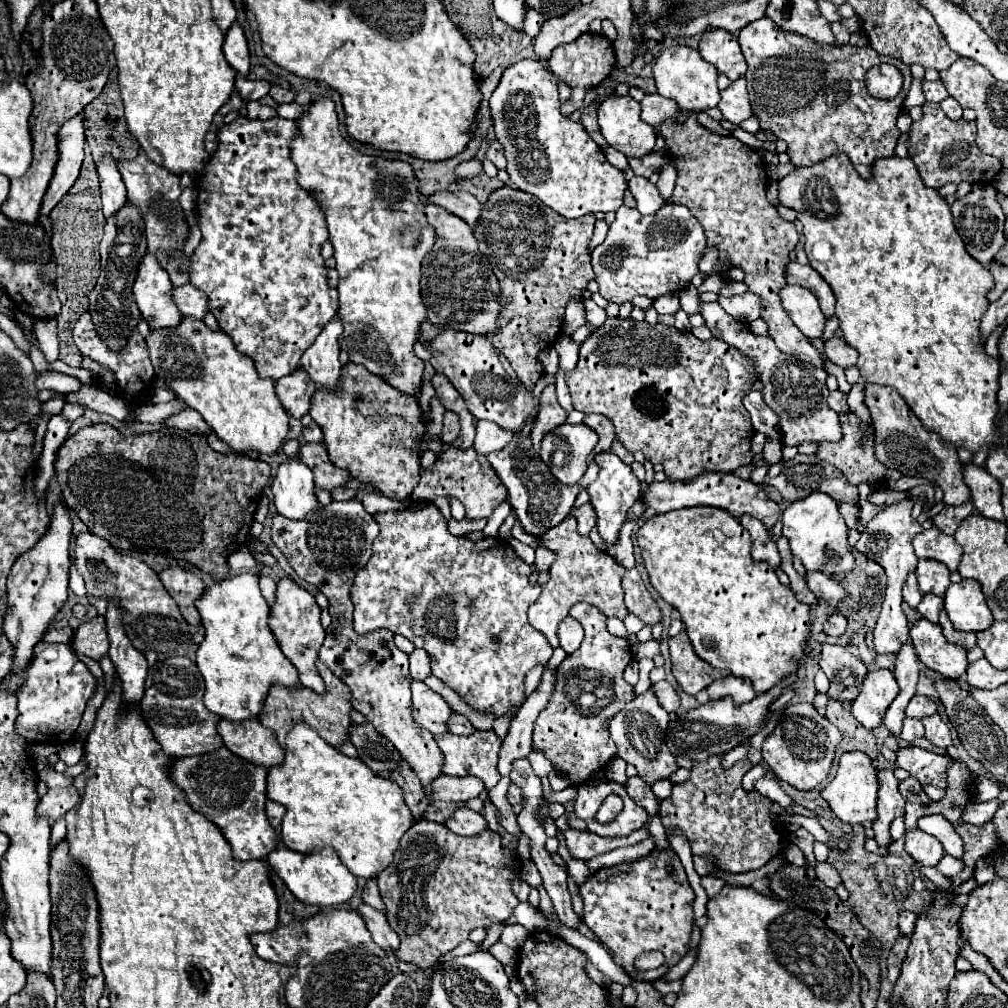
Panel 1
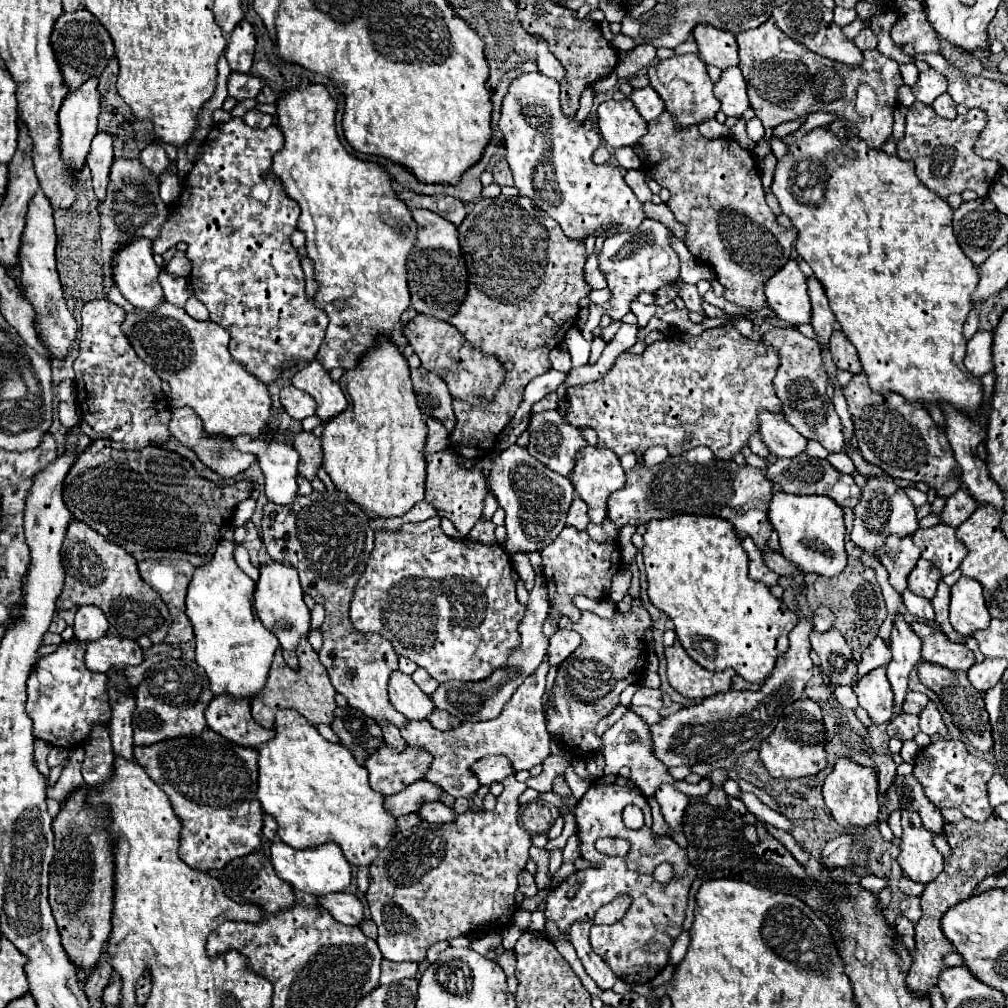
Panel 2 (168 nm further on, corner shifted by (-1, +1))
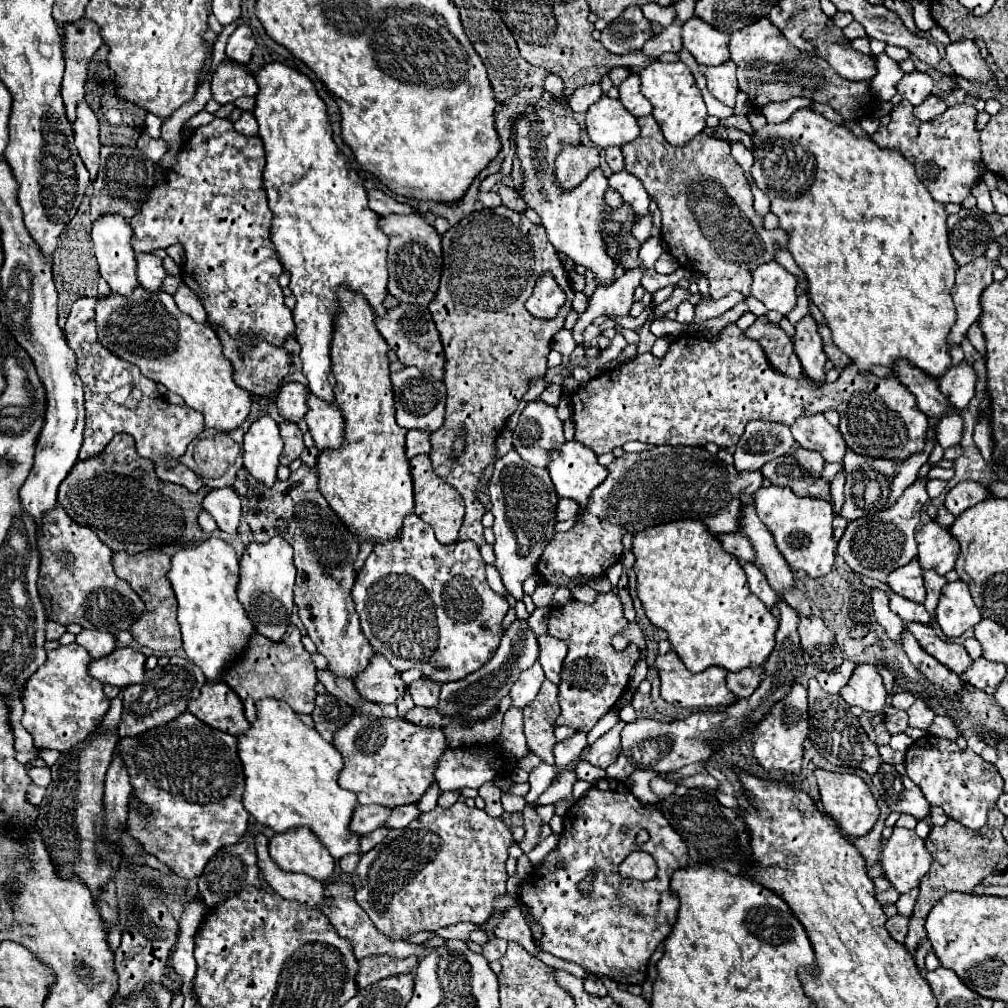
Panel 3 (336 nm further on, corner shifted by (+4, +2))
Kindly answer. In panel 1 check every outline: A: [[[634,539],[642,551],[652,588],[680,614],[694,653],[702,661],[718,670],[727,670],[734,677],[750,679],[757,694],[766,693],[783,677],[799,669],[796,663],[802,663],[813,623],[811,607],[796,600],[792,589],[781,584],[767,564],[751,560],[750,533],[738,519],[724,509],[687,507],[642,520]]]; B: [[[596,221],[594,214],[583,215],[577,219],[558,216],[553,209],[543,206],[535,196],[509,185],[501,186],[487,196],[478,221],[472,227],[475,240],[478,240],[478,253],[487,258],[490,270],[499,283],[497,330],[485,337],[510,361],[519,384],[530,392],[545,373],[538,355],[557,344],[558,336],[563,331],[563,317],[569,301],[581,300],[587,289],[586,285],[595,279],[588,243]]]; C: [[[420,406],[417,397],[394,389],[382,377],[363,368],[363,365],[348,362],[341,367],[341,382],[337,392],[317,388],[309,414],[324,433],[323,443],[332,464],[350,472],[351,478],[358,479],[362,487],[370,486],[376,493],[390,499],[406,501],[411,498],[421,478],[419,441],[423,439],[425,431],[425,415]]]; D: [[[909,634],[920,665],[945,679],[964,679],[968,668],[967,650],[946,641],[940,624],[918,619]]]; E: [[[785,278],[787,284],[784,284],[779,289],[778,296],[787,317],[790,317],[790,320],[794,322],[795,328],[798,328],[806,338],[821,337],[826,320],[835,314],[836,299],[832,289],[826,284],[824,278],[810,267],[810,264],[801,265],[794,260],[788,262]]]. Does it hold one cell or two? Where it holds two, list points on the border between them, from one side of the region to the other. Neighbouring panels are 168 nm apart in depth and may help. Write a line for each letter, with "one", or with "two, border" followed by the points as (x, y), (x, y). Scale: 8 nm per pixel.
A: one
B: one
C: one
D: one
E: two, border (787, 284), (799, 284), (808, 289), (817, 298), (818, 307), (825, 320)

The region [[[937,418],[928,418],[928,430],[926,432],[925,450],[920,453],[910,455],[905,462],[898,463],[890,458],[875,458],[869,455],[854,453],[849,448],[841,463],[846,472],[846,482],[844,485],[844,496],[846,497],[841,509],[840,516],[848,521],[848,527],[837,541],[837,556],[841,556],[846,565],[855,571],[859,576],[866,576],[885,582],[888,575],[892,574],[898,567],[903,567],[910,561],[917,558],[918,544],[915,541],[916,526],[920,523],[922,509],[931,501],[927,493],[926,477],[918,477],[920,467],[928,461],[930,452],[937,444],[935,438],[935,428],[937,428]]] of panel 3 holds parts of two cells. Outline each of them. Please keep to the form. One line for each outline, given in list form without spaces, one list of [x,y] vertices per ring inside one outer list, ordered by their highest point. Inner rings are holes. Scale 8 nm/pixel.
[[[928,418],[925,450],[910,455],[909,458],[902,463],[895,462],[895,460],[890,458],[875,458],[869,457],[869,455],[860,455],[847,448],[844,460],[841,463],[844,469],[846,469],[846,485],[844,485],[843,490],[846,499],[841,509],[840,516],[849,522],[866,515],[874,514],[877,511],[893,507],[894,503],[898,502],[898,498],[904,493],[904,490],[916,481],[920,467],[928,461],[928,456],[934,449],[934,445],[938,445],[937,438],[935,438],[935,428],[937,428],[937,423],[937,418]]]
[[[926,477],[916,478],[893,507],[849,521],[842,538],[837,541],[836,555],[841,556],[846,565],[859,576],[880,582],[885,582],[888,575],[898,567],[917,558],[916,526],[920,523],[922,509],[931,501],[927,493],[927,481]]]

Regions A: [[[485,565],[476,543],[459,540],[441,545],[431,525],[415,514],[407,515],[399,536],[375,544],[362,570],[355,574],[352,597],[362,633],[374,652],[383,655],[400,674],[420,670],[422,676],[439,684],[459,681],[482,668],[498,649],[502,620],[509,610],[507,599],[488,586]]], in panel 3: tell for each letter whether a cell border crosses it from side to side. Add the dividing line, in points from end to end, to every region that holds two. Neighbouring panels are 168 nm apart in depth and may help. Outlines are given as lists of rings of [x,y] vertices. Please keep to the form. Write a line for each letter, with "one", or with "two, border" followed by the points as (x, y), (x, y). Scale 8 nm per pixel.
A: one

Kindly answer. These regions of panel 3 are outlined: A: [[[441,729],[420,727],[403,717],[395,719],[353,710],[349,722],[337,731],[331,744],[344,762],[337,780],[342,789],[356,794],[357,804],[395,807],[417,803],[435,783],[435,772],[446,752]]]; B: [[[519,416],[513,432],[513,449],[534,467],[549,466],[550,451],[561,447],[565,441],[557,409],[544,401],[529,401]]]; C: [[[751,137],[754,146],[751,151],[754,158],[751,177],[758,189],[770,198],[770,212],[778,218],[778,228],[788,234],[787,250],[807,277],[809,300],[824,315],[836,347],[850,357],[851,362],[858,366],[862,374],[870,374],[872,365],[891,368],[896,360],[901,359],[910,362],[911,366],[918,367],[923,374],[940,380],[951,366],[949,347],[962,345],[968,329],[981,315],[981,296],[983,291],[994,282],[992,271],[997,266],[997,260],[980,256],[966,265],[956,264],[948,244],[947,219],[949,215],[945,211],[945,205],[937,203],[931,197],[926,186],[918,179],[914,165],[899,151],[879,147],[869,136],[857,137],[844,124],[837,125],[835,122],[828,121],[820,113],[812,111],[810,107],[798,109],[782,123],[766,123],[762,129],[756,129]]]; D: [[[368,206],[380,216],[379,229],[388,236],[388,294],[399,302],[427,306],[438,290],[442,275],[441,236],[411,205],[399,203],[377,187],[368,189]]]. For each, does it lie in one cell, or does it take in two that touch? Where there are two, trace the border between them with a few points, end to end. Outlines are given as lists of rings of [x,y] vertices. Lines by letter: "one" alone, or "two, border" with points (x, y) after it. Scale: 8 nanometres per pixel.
A: one
B: one
C: two, border (959, 266), (949, 290), (956, 314), (946, 338), (949, 346)
D: two, border (417, 212), (390, 213), (380, 216)

